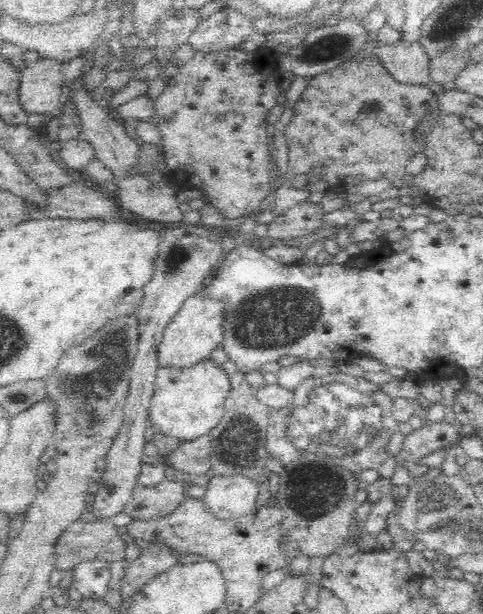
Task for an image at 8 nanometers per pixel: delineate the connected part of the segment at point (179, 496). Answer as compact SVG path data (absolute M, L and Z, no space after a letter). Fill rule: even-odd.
M162 479L153 486L138 483L132 499L126 504L124 513L134 520L152 521L169 516L178 506L190 498L188 487L196 485L190 479L170 481Z

